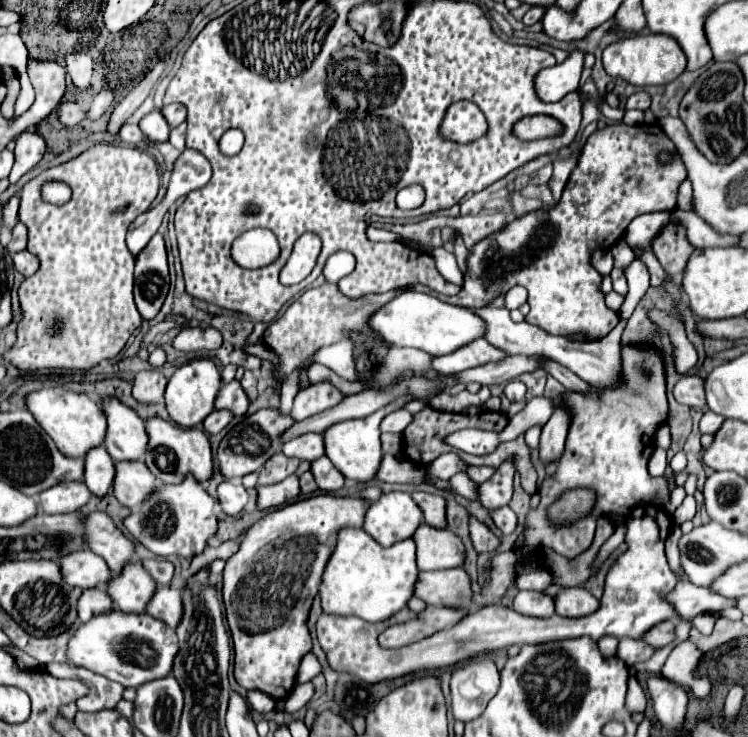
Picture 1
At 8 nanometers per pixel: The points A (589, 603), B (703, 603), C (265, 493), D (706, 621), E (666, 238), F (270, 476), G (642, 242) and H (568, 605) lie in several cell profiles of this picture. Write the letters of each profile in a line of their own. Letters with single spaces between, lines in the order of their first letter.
A H
B
C
D
E
F
G

